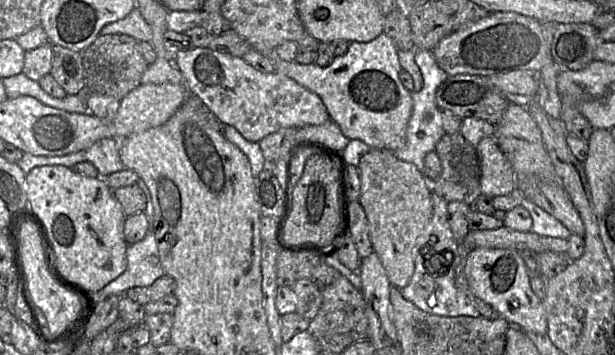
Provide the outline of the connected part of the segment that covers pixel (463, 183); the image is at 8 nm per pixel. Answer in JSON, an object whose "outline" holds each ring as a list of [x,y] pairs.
{"outline":[[[446,133],[435,149],[442,173],[435,192],[447,202],[461,201],[473,207],[481,194],[480,161],[476,147],[460,133]]]}

